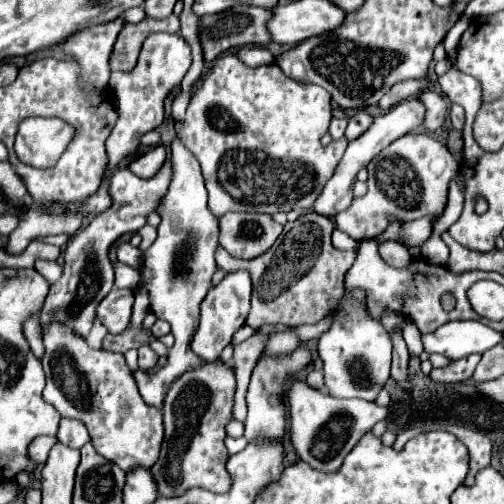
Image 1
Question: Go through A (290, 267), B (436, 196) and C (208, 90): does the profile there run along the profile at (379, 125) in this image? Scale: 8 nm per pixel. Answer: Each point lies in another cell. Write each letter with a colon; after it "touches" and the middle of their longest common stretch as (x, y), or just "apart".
A: touches (321, 214)
B: touches (394, 141)
C: touches (332, 175)

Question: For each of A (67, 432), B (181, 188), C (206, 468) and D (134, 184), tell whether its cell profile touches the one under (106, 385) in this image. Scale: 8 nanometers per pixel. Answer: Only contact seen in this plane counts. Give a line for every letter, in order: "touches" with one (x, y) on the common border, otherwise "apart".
A: touches (80, 422)
B: touches (141, 395)
C: touches (163, 438)
D: touches (65, 327)

